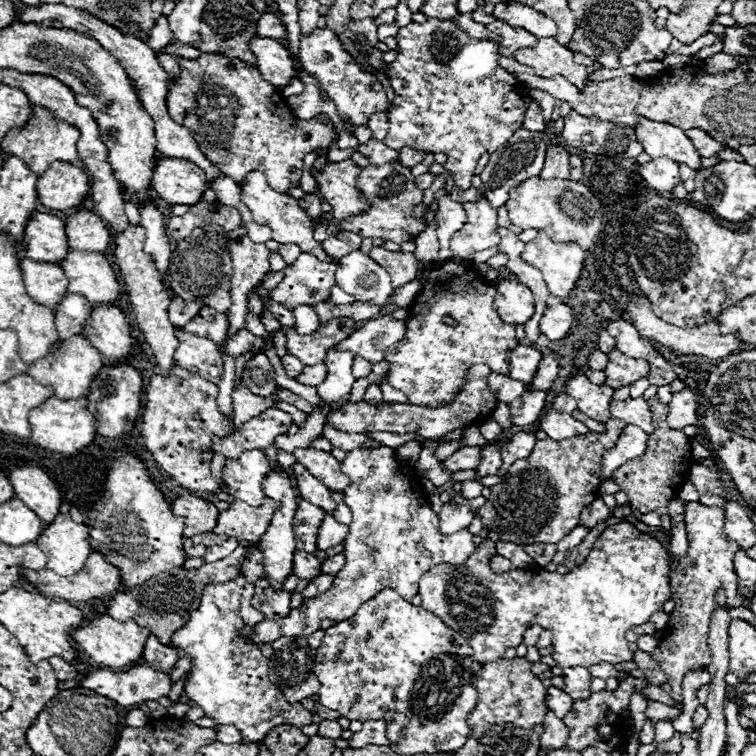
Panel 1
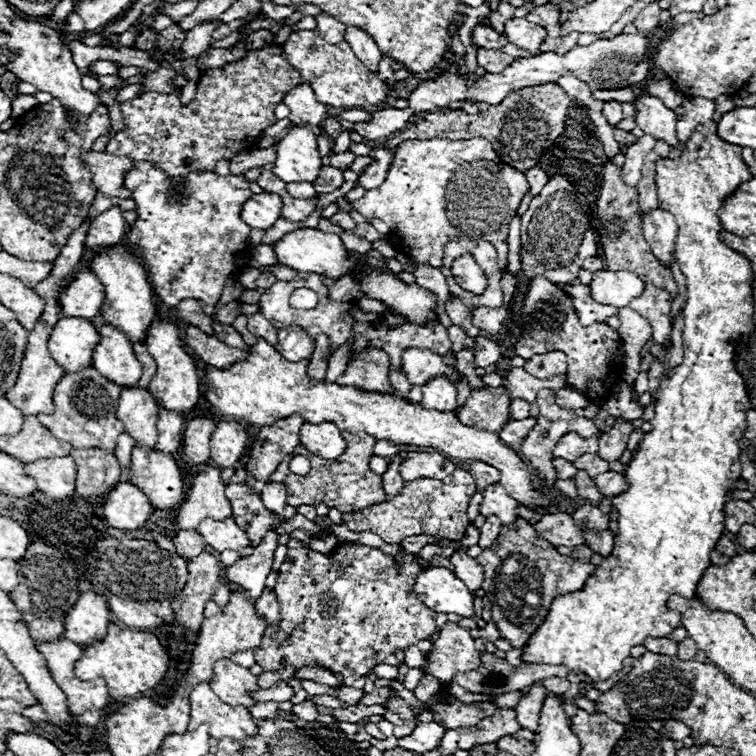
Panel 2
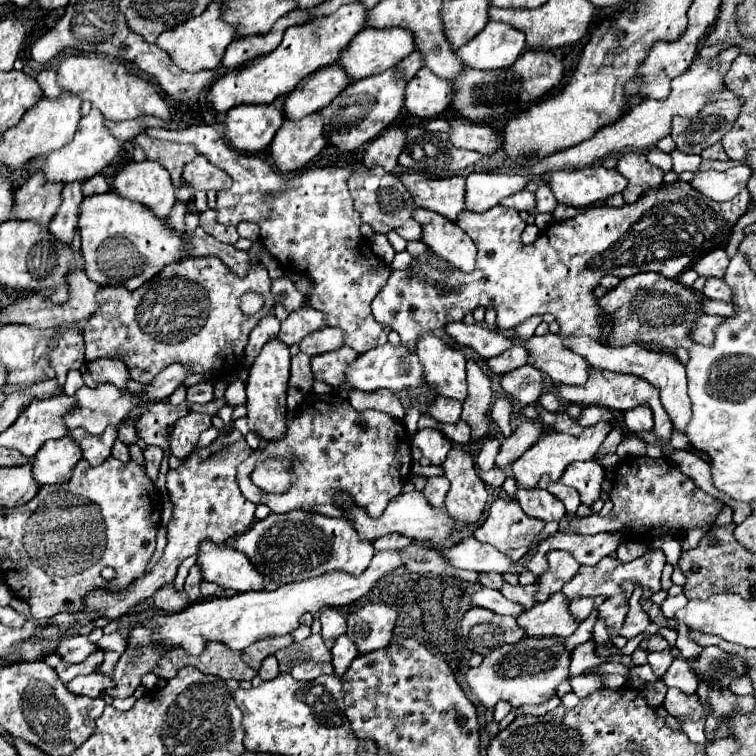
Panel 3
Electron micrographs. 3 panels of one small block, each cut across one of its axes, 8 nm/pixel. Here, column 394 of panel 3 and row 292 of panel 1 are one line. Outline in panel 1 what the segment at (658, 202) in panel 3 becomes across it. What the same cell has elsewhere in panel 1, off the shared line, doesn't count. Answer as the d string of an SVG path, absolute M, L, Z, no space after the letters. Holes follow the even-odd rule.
M302 252L294 264L286 270L284 280L270 290L270 298L294 310L300 304L314 306L330 298L330 290L336 284L336 264L322 262L312 254Z

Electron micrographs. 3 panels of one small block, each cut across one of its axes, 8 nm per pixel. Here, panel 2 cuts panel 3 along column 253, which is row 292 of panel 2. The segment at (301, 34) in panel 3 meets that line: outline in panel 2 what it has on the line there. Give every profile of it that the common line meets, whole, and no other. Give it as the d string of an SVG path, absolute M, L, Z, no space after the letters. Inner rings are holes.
M84 270L70 282L70 286L60 292L58 300L64 316L90 320L100 312L104 300L104 286L90 270Z

